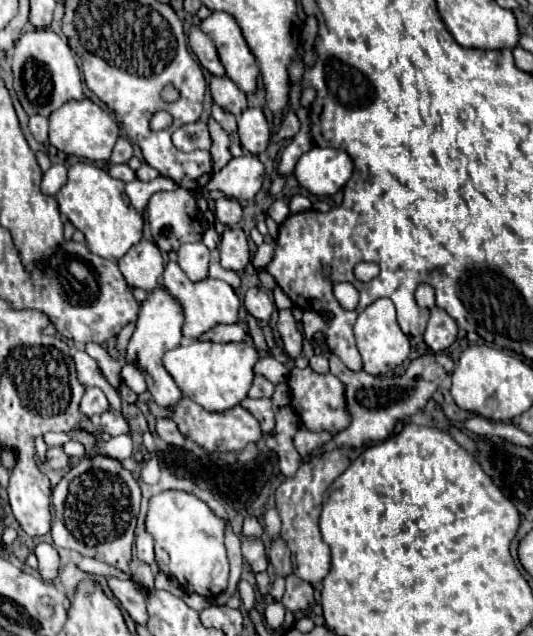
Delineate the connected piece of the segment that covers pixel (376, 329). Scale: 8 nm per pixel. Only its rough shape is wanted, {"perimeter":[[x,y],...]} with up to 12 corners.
{"perimeter":[[390,298],[354,324],[364,370],[392,372],[410,356]]}

